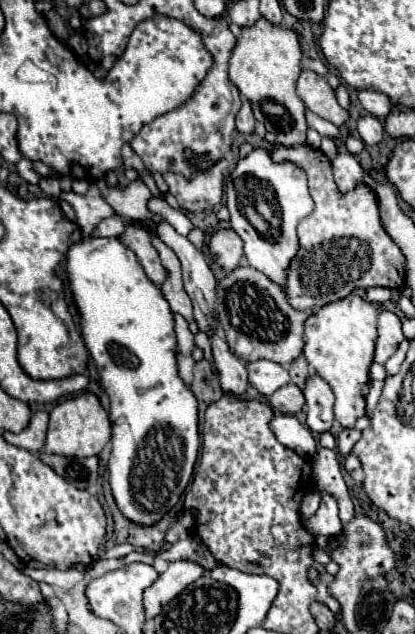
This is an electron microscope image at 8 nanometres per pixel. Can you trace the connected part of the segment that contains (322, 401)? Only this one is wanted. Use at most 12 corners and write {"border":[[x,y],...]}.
{"border":[[319,376],[305,382],[307,426],[327,432],[333,424],[333,392]]}

